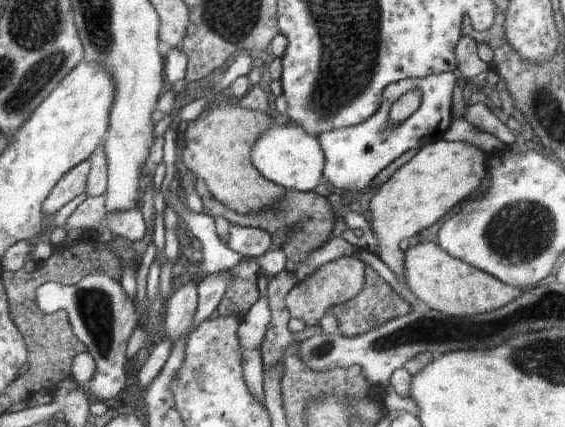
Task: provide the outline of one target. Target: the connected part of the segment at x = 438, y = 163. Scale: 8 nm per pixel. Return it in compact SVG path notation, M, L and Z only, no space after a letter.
M436 140L436 142L420 148L410 161L400 166L384 184L373 190L374 196L370 200L370 210L373 218L373 234L376 242L378 242L377 255L404 284L407 284L406 276L404 276L405 253L398 247L400 246L400 240L410 238L410 236L430 228L446 212L449 212L462 200L468 198L480 186L482 180L486 178L487 156L488 154L468 141Z

